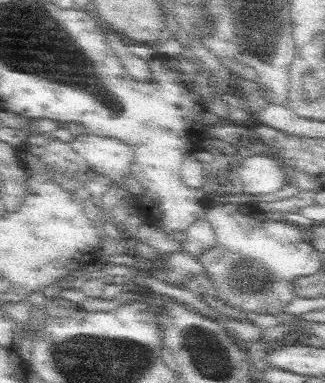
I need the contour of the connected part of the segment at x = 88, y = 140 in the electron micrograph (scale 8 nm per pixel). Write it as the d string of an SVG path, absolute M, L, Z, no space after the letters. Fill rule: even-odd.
M90 133L73 136L72 146L85 160L89 167L110 177L112 182L124 184L130 177L135 158L132 147L120 139L97 136Z

